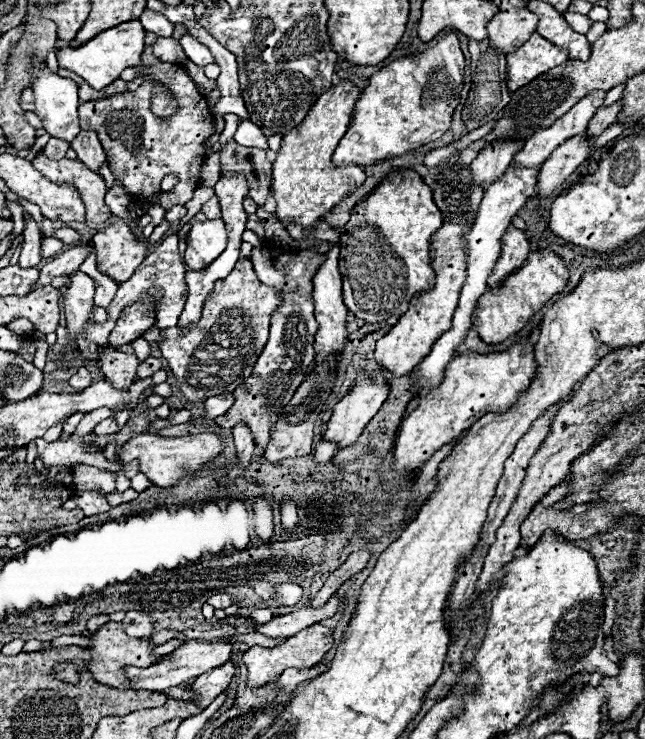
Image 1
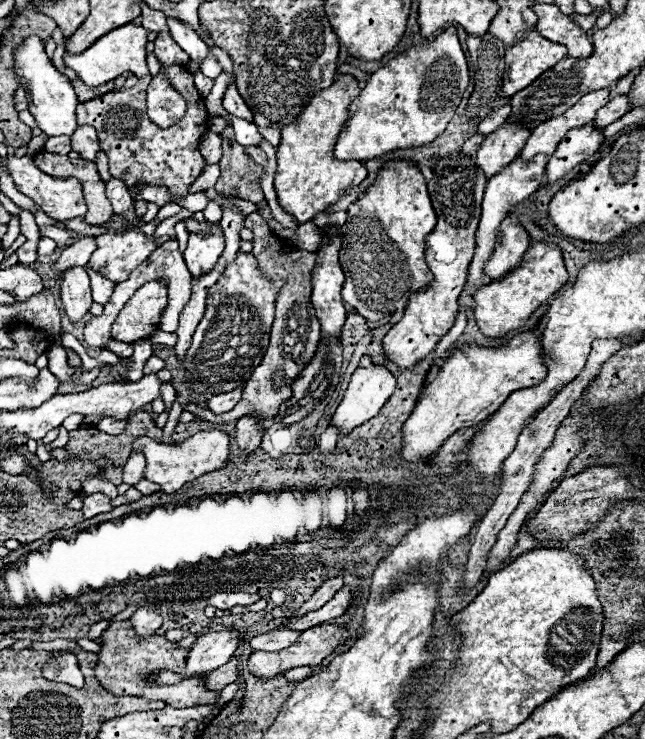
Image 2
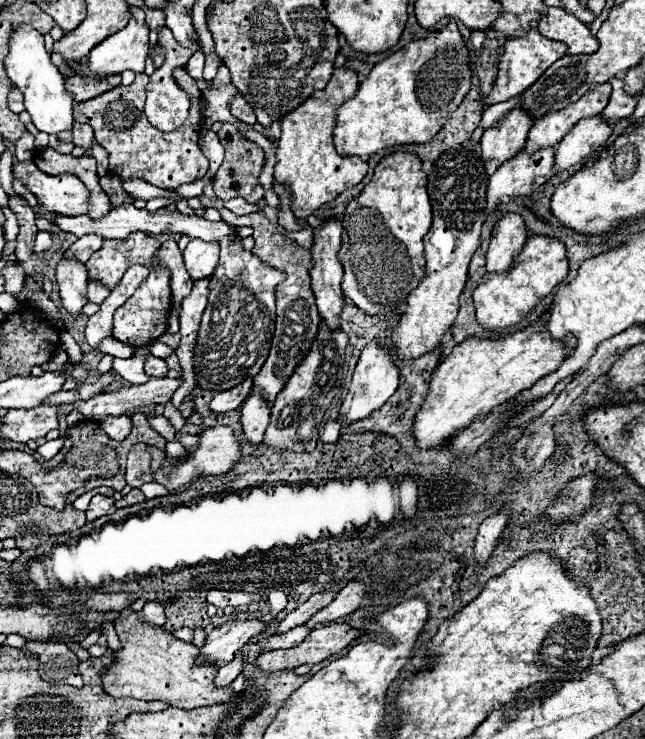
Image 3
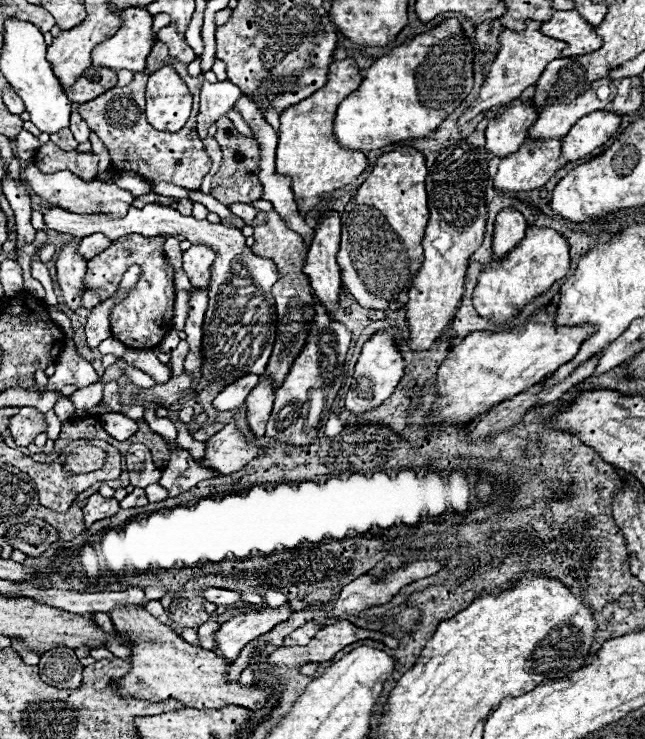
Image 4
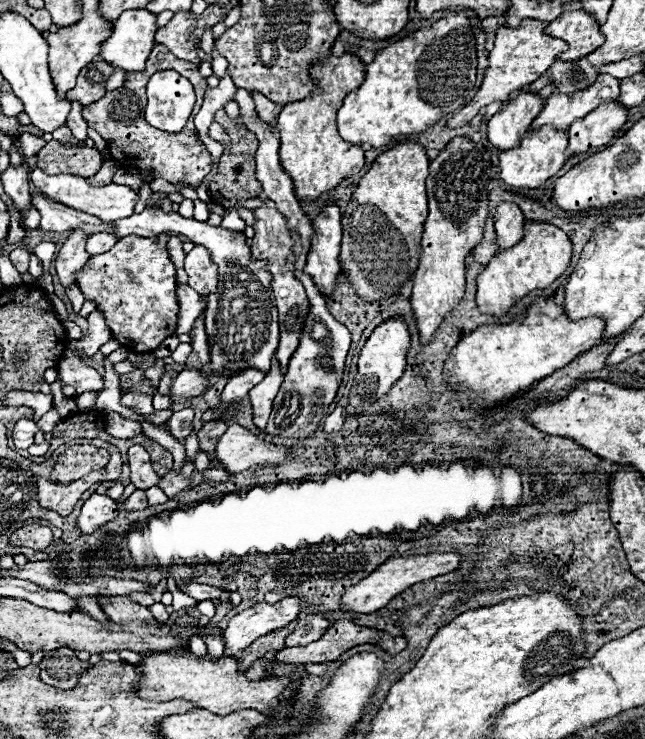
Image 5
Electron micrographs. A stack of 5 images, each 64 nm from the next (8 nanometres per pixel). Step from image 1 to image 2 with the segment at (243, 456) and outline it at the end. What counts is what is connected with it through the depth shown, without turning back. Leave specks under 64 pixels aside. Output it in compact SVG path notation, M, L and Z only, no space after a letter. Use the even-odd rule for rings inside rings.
M242 416L236 424L236 442L240 448L244 448L248 454L252 454L260 442L262 442L262 434L266 430L268 420L264 420L262 424L256 420L256 416Z

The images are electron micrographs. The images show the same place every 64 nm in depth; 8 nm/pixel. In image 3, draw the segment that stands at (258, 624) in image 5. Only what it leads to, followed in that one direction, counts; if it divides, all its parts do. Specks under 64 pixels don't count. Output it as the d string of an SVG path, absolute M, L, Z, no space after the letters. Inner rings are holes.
M228 620L214 628L206 636L206 644L200 648L200 658L214 664L226 664L234 660L234 654L248 644L250 638L262 634L268 628L266 620Z

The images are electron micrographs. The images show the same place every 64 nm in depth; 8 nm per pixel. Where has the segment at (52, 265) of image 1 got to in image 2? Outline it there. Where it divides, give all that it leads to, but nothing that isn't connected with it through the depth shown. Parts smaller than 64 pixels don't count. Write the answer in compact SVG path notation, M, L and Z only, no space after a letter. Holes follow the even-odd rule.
M84 236L78 242L74 242L72 246L68 246L62 256L58 258L58 262L54 264L54 268L58 272L72 268L72 266L86 266L90 260L90 254L96 250L96 238L92 236Z

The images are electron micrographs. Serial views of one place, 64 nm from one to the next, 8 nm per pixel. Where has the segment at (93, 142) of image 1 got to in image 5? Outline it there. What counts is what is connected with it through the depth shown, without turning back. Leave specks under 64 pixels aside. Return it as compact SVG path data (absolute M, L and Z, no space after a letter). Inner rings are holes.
M72 104L70 108L70 114L68 114L68 120L66 120L66 126L72 130L72 136L78 138L80 142L84 142L88 136L86 136L86 120L82 118L82 104Z

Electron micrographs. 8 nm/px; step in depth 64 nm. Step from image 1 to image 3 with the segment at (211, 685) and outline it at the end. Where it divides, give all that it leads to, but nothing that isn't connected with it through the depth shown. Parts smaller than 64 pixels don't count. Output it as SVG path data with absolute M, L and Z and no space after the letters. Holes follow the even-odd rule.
M242 648L242 654L238 652L236 658L230 664L226 664L226 666L222 666L218 670L218 674L216 674L216 686L230 686L234 682L234 678L242 670L242 660L244 660L244 648Z

